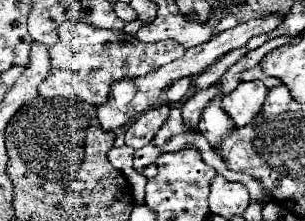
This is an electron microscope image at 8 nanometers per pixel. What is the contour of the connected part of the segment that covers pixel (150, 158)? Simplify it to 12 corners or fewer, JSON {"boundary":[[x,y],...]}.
{"boundary":[[155,144],[135,150],[135,170],[143,170],[163,152]]}

